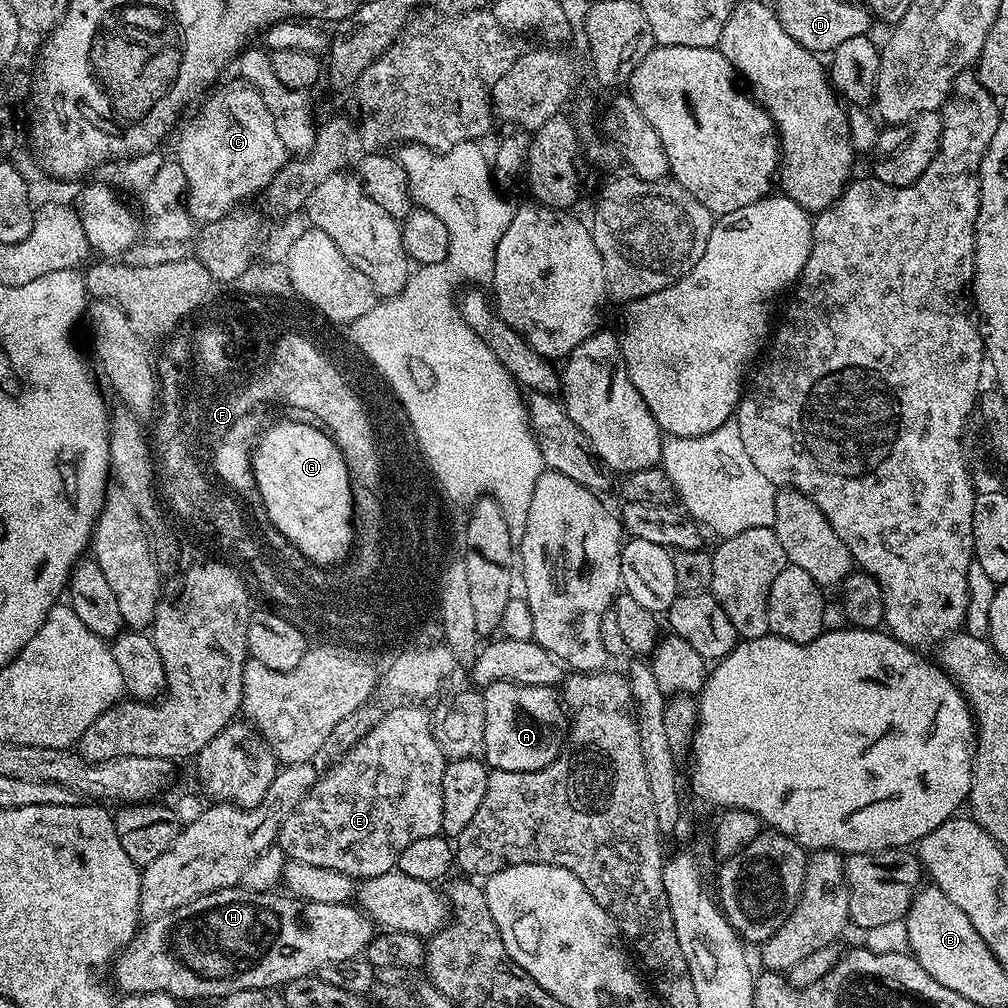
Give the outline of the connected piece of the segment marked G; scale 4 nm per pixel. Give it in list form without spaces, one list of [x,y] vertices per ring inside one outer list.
[[[289,418],[270,427],[263,429],[251,450],[253,477],[267,523],[280,531],[311,563],[343,564],[357,539],[352,476],[343,453],[332,436],[315,423]]]

